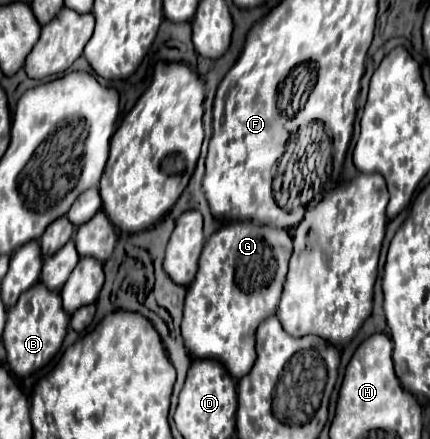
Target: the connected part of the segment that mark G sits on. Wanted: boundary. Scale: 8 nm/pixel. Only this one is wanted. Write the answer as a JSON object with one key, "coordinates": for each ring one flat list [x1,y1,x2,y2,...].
{"coordinates":[[250,220,226,224,214,232,202,250,198,274,186,294,182,338,188,352,196,358,218,360,236,380,250,372,256,360,256,328,276,312,292,252,293,241,288,230]]}

